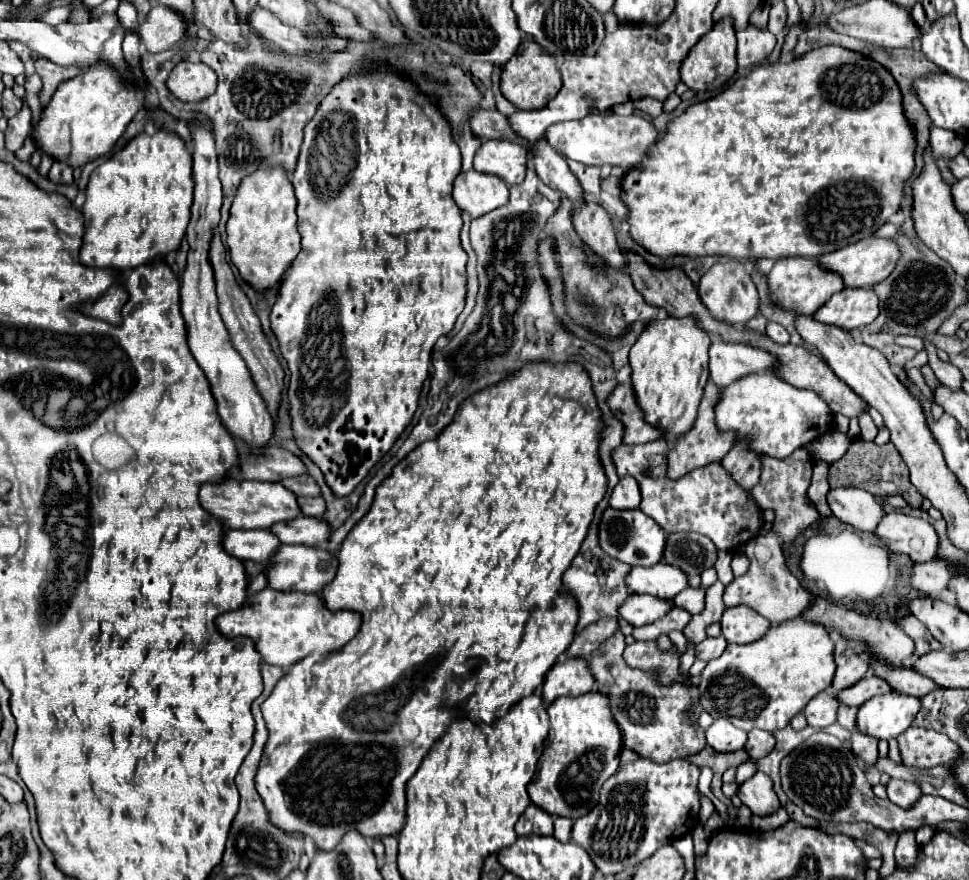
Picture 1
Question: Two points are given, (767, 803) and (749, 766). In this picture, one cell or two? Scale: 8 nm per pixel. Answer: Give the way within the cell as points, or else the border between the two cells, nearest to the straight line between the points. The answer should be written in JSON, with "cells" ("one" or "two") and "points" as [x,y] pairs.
{"cells":"two","points":[[739,784],[742,784],[745,780],[747,780],[747,778],[753,777],[757,773],[757,771]]}

